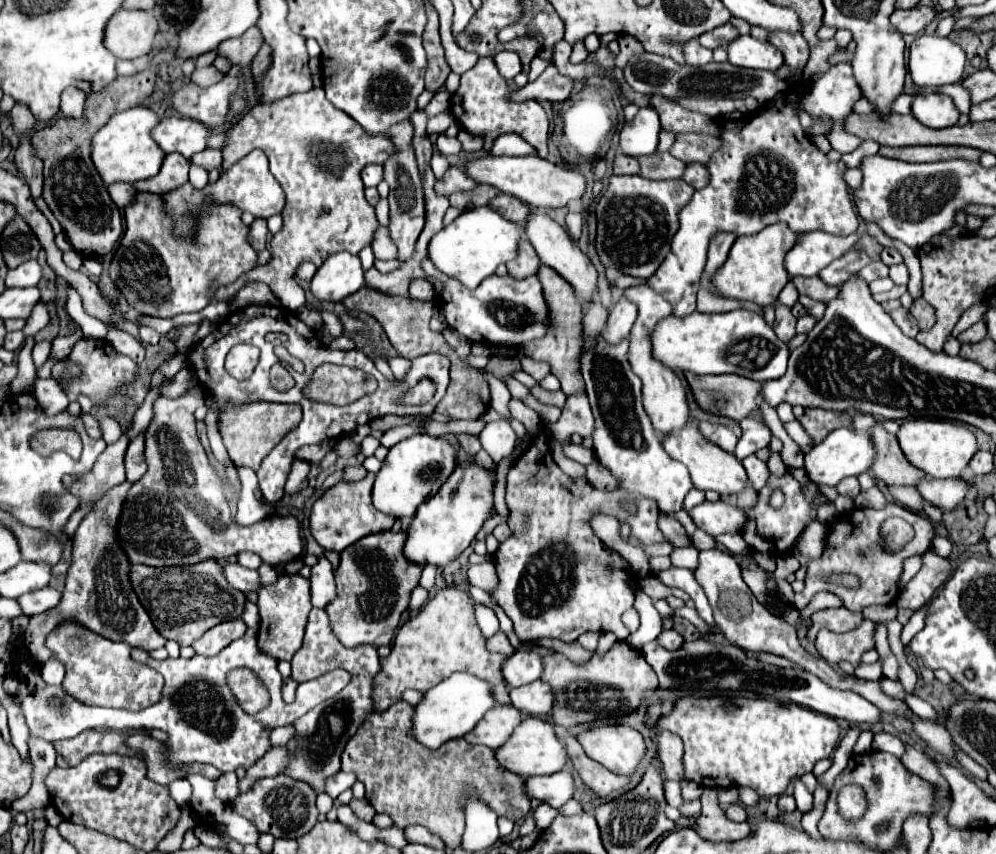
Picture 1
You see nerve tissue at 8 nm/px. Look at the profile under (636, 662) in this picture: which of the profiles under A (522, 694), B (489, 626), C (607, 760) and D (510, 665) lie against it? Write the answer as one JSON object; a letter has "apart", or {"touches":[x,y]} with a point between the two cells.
{"A":{"touches":[551,693]},"B":"apart","C":{"touches":[607,722]},"D":{"touches":[542,667]}}

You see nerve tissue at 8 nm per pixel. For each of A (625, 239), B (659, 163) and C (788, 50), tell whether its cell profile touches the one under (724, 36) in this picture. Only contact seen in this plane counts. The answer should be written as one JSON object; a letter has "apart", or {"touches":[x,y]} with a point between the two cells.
{"A":"apart","B":"apart","C":"apart"}

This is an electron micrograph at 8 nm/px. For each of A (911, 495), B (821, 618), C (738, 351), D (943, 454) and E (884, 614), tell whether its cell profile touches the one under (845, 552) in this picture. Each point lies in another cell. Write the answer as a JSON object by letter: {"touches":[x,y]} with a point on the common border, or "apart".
{"A":{"touches":[907,508]},"B":{"touches":[851,609]},"C":"apart","D":"apart","E":{"touches":[878,604]}}

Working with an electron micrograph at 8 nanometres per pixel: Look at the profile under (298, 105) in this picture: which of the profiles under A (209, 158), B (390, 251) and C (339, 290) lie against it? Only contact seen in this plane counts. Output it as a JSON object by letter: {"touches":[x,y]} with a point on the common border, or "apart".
{"A":{"touches":[221,157]},"B":{"touches":[374,236]},"C":{"touches":[338,252]}}

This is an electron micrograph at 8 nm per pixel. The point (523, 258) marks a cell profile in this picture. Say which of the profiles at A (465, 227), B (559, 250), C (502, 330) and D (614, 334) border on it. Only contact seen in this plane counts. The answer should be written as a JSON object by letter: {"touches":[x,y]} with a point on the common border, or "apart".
{"A":{"touches":[516,250]},"B":{"touches":[533,248]},"C":{"touches":[522,277]},"D":"apart"}

